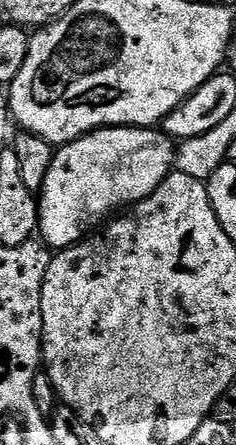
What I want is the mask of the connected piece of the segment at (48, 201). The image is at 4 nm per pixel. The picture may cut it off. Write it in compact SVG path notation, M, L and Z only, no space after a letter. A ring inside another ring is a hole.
M101 128L62 145L54 153L39 193L42 241L53 250L69 248L80 243L109 214L145 200L174 169L176 149L176 143L155 128Z

